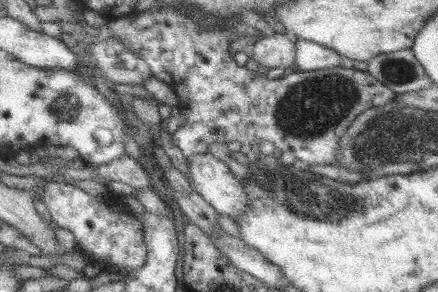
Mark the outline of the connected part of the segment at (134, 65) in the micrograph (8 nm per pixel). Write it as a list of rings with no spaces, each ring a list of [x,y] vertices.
[[[97,39],[93,44],[92,54],[97,58],[98,66],[113,84],[145,86],[145,82],[154,76],[147,61],[119,39]]]

